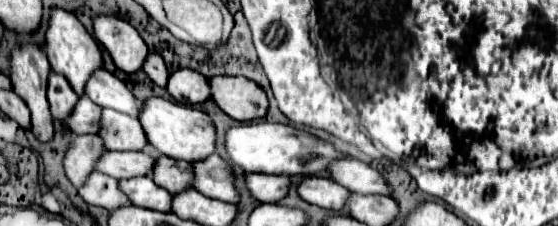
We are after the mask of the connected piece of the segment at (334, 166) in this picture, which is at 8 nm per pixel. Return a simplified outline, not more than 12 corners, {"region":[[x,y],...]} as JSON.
{"region":[[341,157],[327,165],[349,191],[389,195],[381,173],[363,161]]}

